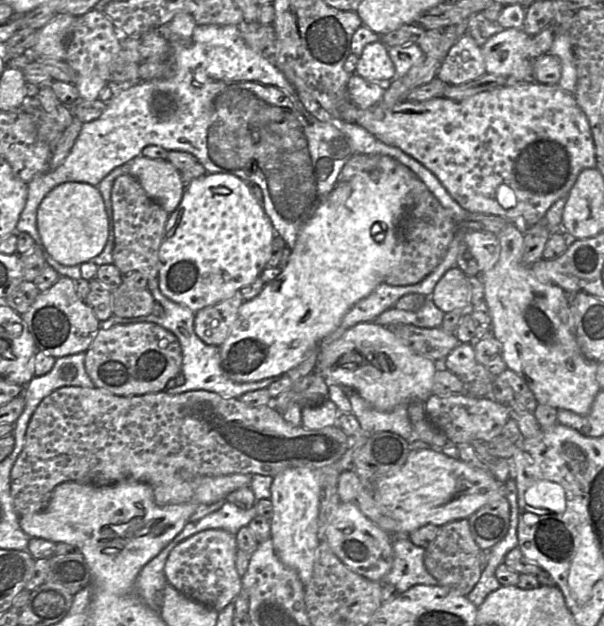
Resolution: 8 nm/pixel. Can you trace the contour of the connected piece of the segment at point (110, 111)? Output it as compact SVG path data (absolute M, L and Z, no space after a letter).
M167 24L159 27L158 30L172 45L172 53L175 64L174 75L167 79L141 81L129 88L124 88L118 93L115 93L108 102L105 102L107 104L107 107L99 118L82 124L80 133L63 163L54 170L48 170L46 172L37 174L27 183L27 200L25 207L20 214L16 226L16 231L18 233L28 233L33 238L35 244L38 245L41 250L45 249L45 247L41 241L37 228L37 210L44 197L52 189L65 182L82 182L93 186L98 186L101 180L112 170L141 155L142 150L148 145L161 146L168 151L188 152L197 158L197 160L206 169L207 173L231 174L239 177L247 183L257 184L263 192L263 209L270 219L276 235L281 236L285 240L289 249L294 248L300 229L314 215L320 204L334 189L336 184L339 182L339 175L344 165L354 154L384 154L398 160L410 168L421 179L421 181L427 186L427 188L438 199L443 207L451 209L452 211L464 211L464 209L451 197L449 192L431 171L429 171L424 165L415 160L413 157L403 152L401 149L383 143L360 125L348 123L344 120L332 120L332 122L325 122L320 121L314 117L310 112L307 111L302 101L300 100L296 89L289 83L283 73L275 66L273 61L254 51L246 44L239 31L238 26L212 24L196 25L190 41L181 41L180 38L171 34L168 30Z

